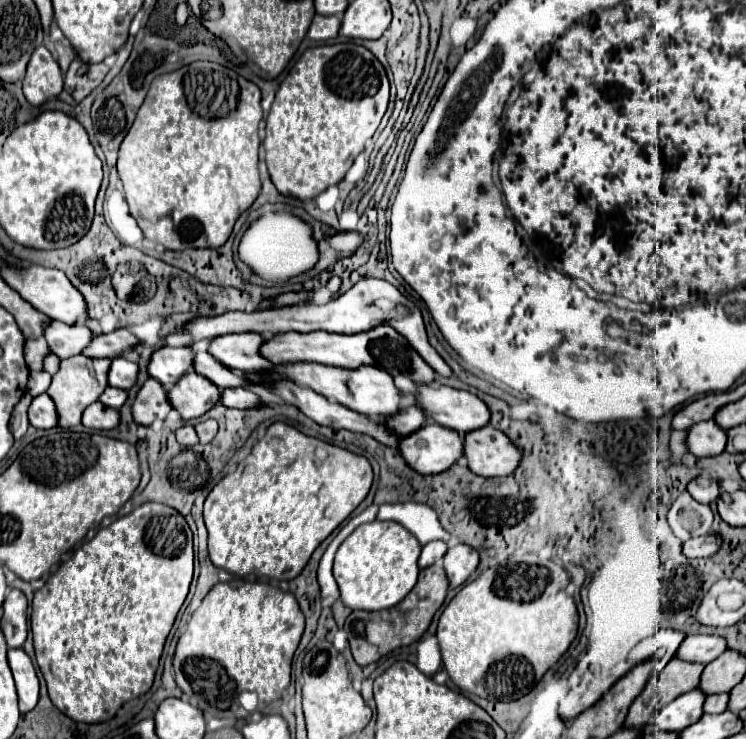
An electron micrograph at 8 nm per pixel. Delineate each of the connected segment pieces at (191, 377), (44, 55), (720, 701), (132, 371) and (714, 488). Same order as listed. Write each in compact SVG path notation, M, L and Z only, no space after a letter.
M189 370L189 374L169 390L169 400L183 420L191 420L209 412L221 400L221 392L209 378Z
M39 46L29 60L27 74L23 78L23 94L33 106L39 106L49 98L59 96L61 90L63 74L59 64L45 46Z
M713 694L707 696L703 702L703 714L721 714L725 712L725 702L729 700L729 694Z
M115 358L109 370L109 386L129 390L137 382L139 364L127 358Z
M693 478L689 484L687 484L687 492L701 504L711 504L719 498L719 486L715 480L711 478Z

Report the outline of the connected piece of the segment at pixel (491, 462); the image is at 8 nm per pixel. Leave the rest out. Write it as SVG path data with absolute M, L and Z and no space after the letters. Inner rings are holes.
M493 426L469 432L465 436L463 454L469 470L479 476L509 476L521 460L521 452Z

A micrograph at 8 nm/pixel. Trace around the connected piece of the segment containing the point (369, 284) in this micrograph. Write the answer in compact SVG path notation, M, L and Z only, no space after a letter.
M365 278L357 282L351 290L345 294L331 298L323 306L313 306L313 304L293 304L293 306L283 306L283 308L259 308L255 312L227 312L221 316L213 318L195 318L185 326L185 334L191 336L191 342L199 342L203 338L215 338L223 334L237 334L237 332L259 332L265 336L271 334L281 334L281 332L313 332L313 330L323 330L323 332L333 332L333 334L357 334L357 332L367 332L373 330L375 326L387 324L395 328L411 348L439 374L439 376L451 376L451 368L445 364L445 360L435 352L435 348L427 340L427 332L423 326L423 318L419 308L409 302L393 284L379 280L379 278Z

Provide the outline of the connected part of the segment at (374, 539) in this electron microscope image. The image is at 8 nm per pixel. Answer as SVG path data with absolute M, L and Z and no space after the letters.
M369 522L359 526L337 550L333 574L341 590L341 602L351 610L383 610L399 604L417 582L417 558L421 546L397 522Z

